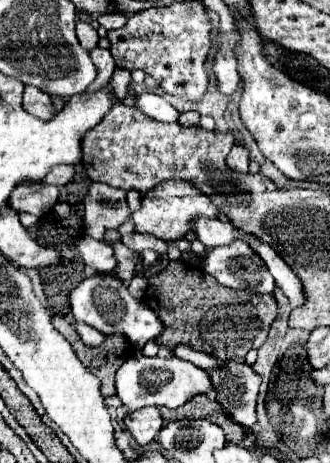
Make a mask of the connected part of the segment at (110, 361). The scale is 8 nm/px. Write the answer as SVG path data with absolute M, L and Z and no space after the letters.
M54 314L52 316L52 324L54 324L54 328L58 332L62 332L62 336L66 336L66 340L70 340L70 344L72 344L76 356L80 358L80 362L94 376L100 378L102 396L112 396L116 392L116 388L114 388L116 370L126 362L126 356L130 356L134 352L132 344L126 340L126 336L112 334L112 336L106 338L106 344L100 344L98 348L92 348L92 346L86 346L82 342L82 338L74 330L72 322L68 320L68 316Z

